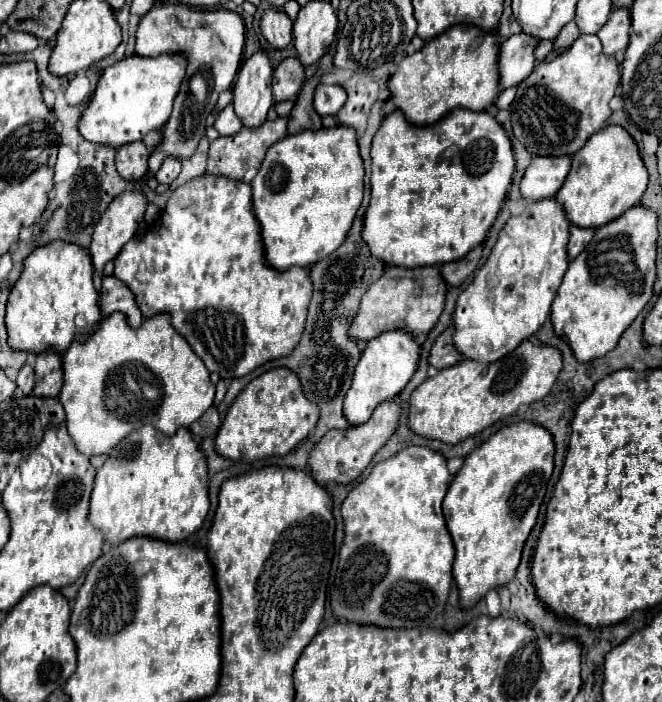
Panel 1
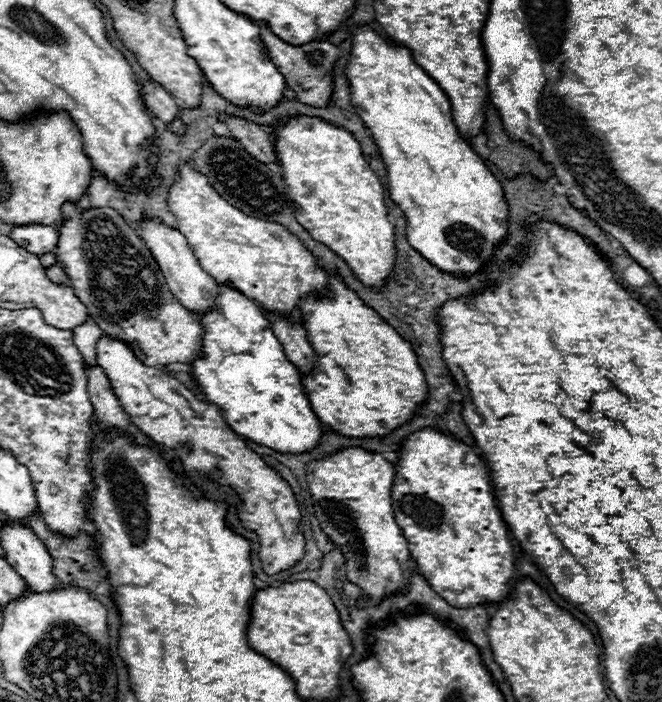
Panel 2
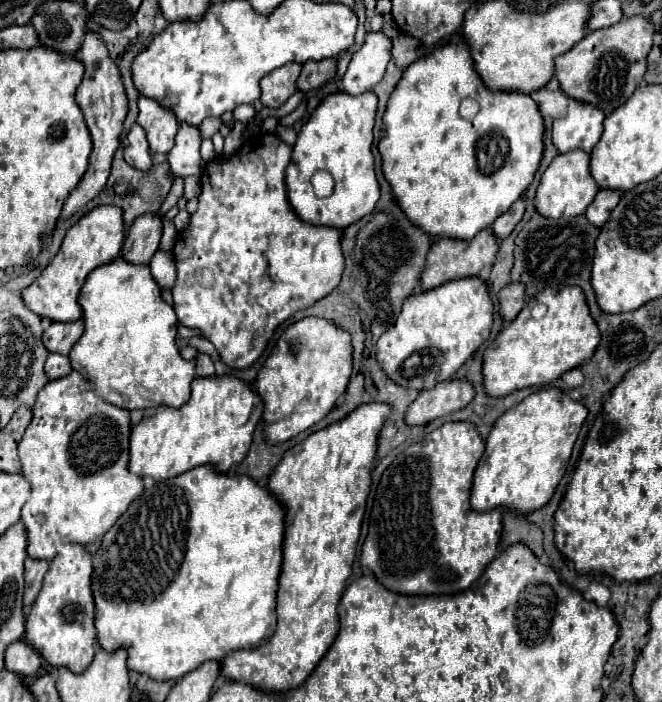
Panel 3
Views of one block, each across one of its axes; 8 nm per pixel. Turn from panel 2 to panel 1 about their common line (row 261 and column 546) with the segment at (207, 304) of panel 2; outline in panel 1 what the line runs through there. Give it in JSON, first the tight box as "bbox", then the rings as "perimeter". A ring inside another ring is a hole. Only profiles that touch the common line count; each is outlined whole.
{"bbox":[520,156,570,200],"perimeter":[[[534,156],[520,184],[526,200],[542,200],[556,196],[570,172],[570,156]]]}

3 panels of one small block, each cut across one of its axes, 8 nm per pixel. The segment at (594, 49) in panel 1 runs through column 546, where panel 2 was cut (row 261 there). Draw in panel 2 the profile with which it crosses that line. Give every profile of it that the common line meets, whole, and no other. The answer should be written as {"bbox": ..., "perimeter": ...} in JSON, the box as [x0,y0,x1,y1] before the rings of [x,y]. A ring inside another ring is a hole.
{"bbox":[54,202,202,366],"perimeter":[[[76,202],[62,204],[64,224],[58,228],[58,244],[54,256],[60,268],[68,274],[76,296],[86,304],[88,314],[112,338],[128,340],[138,358],[146,366],[168,366],[172,362],[192,362],[200,352],[202,326],[190,310],[186,310],[166,286],[166,280],[144,240],[132,230],[114,208],[80,210]]]}

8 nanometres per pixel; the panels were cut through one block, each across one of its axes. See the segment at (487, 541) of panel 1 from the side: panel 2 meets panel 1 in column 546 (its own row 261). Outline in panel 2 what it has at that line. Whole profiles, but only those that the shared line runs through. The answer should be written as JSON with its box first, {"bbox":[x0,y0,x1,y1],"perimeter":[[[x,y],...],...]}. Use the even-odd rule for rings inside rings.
{"bbox":[344,26,508,274],"perimeter":[[[370,26],[352,30],[352,52],[344,74],[350,84],[350,98],[356,114],[370,130],[382,162],[388,172],[388,194],[404,210],[408,222],[408,242],[426,260],[444,272],[472,274],[492,256],[494,246],[506,240],[508,208],[502,188],[484,160],[460,136],[446,94],[442,88],[412,60],[412,52],[378,36]]]}

